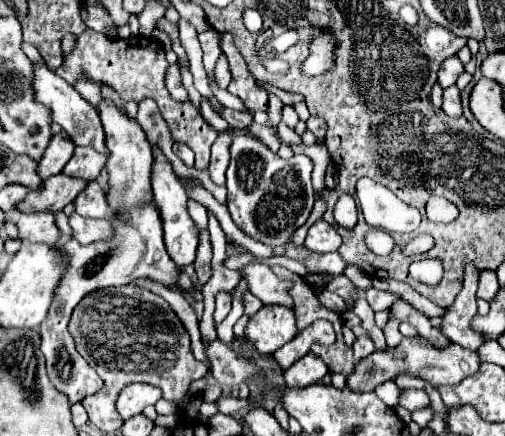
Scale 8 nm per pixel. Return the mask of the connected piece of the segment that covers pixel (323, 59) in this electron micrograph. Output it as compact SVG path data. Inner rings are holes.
M317 34L311 42L311 54L303 64L303 72L307 76L317 76L319 72L327 72L333 68L333 40L327 34Z

